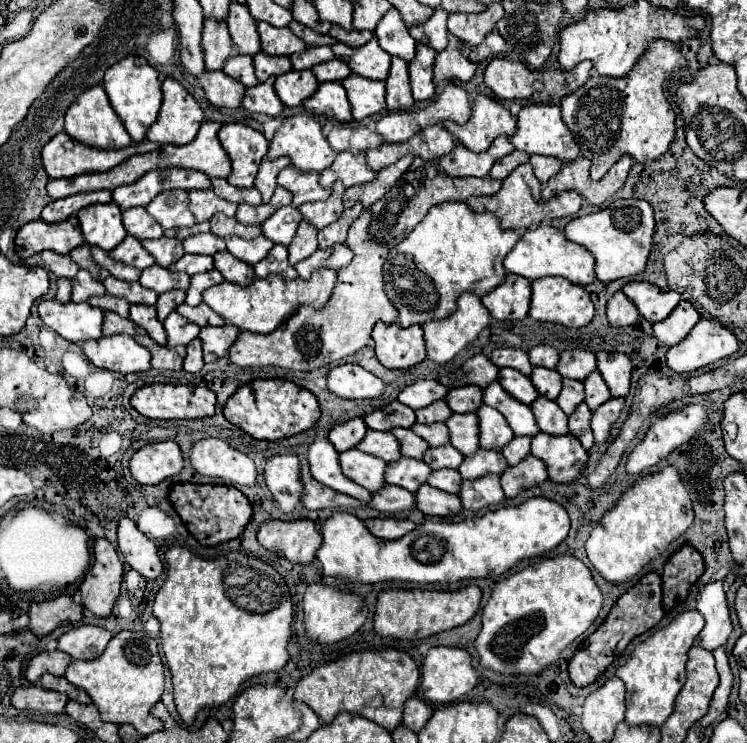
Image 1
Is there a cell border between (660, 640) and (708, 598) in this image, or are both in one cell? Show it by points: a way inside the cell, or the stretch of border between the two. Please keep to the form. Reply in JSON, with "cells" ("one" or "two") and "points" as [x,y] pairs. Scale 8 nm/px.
{"cells":"two","points":[[695,645],[696,638],[705,626],[705,618],[697,611],[697,608]]}

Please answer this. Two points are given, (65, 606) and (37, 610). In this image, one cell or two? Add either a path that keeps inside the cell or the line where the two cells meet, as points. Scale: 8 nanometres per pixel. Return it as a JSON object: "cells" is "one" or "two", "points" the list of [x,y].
{"cells":"one","points":[[51,607]]}

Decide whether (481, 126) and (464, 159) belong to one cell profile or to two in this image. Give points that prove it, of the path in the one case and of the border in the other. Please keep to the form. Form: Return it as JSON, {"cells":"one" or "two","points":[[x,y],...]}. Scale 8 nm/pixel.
{"cells":"two","points":[[456,142],[462,143],[471,151],[481,152],[489,149],[491,143],[499,135],[506,135],[509,138]]}

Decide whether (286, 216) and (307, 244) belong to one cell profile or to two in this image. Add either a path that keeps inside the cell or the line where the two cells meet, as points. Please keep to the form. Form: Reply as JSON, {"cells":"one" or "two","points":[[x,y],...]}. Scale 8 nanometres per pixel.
{"cells":"two","points":[[288,246],[291,244],[291,241],[293,240],[295,233],[297,232],[299,223],[304,218]]}

